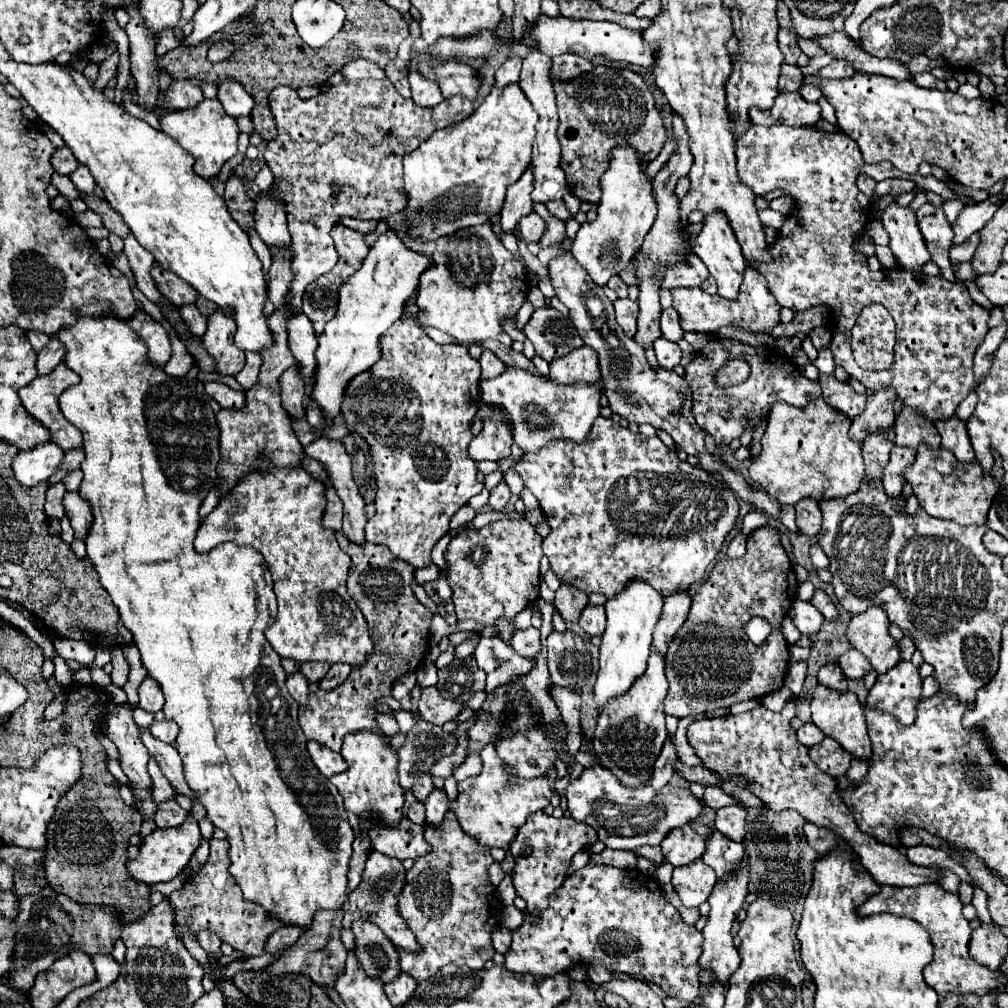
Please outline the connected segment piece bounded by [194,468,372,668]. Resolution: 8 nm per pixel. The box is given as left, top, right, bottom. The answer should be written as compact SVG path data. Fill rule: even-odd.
M304 468L302 470L272 470L270 474L248 474L228 498L224 498L202 522L194 548L202 554L212 550L222 542L234 542L240 546L252 546L258 550L272 574L274 592L278 598L278 616L276 622L266 630L266 638L280 658L292 658L300 664L304 662L326 662L334 664L350 664L360 668L366 664L372 640L368 636L368 626L358 610L356 602L346 592L346 574L350 568L350 556L340 550L334 532L322 528L320 518L326 506L324 484L314 480Z

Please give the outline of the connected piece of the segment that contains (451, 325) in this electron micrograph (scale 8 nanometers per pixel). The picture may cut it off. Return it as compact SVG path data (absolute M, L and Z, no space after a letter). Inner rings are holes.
M490 224L458 230L438 238L436 244L436 266L422 274L416 294L418 326L436 328L452 336L458 344L482 344L492 338L512 346L512 338L502 328L502 322L516 316L518 308L526 302L528 276L522 262L512 258Z

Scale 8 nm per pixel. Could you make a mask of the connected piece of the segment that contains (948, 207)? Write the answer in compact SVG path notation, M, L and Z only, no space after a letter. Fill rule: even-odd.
M948 200L948 202L944 202L942 210L944 210L944 214L946 214L950 226L954 226L954 222L958 220L958 214L962 212L962 208L964 208L962 202L956 202L956 200Z

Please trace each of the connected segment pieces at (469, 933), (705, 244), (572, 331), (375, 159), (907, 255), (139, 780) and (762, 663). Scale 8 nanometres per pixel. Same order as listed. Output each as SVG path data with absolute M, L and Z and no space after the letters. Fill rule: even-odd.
M450 810L438 830L430 834L432 826L424 824L424 828L432 850L416 858L414 868L406 874L406 886L398 896L402 918L406 918L406 924L422 944L422 952L418 954L400 950L402 972L410 974L416 982L434 976L446 964L480 970L496 954L490 936L502 920L502 904L494 896L494 886L486 872L494 862L490 850L471 840Z
M716 210L704 216L702 222L702 230L694 242L694 254L706 264L706 268L710 270L710 274L716 278L718 284L718 294L724 298L736 298L738 296L738 288L742 284L742 274L746 268L746 260L742 258L738 240L734 238L734 230L730 230L730 222L726 218L724 212Z
M550 306L534 310L530 322L524 326L524 334L534 344L536 354L546 362L584 346L572 320Z
M344 80L340 86L330 86L328 92L318 94L310 100L298 98L296 90L290 86L274 88L270 94L270 108L278 124L278 136L268 142L264 158L278 184L276 194L282 194L288 212L288 230L292 236L294 250L294 286L290 286L292 306L302 308L304 288L334 268L338 260L330 228L342 218L364 218L382 220L406 208L404 180L402 180L402 160L406 154L416 150L426 142L436 130L462 122L472 114L472 102L464 96L454 96L442 100L438 106L426 110L414 104L412 98L402 98L390 80Z
M890 204L882 214L882 224L890 234L890 250L894 252L896 262L922 280L922 266L930 260L926 244L922 242L922 234L918 234L918 222L914 222L914 212L910 208L902 208Z
M126 704L116 706L116 712L110 714L110 716L104 720L104 734L106 734L106 736L116 744L116 748L118 748L120 766L122 766L124 774L128 776L128 788L132 790L132 794L134 794L134 798L136 798L134 808L142 814L144 820L152 820L154 814L156 814L156 810L158 810L158 806L156 806L154 796L152 796L154 784L152 784L152 778L150 778L150 774L148 774L148 760L150 760L150 756L148 756L148 750L142 746L142 742L140 742L140 738L138 738L138 726L136 726L136 722L132 720L132 710L130 710Z
M772 526L756 528L748 536L748 550L742 558L732 560L732 558L724 556L722 560L718 560L718 564L710 572L708 580L700 586L698 594L694 596L686 622L682 624L682 628L678 630L678 634L674 636L674 640L668 646L666 678L670 682L670 688L668 688L668 694L664 700L666 714L676 716L676 718L696 716L696 714L712 712L718 708L728 708L742 700L762 698L762 696L782 688L786 668L790 662L790 650L788 650L788 642L780 630L780 624L796 600L796 590L798 590L796 574L792 570L790 558L784 552L784 546L780 542L780 532ZM752 616L766 618L772 626L772 632L762 646L754 646L742 630L742 626Z

